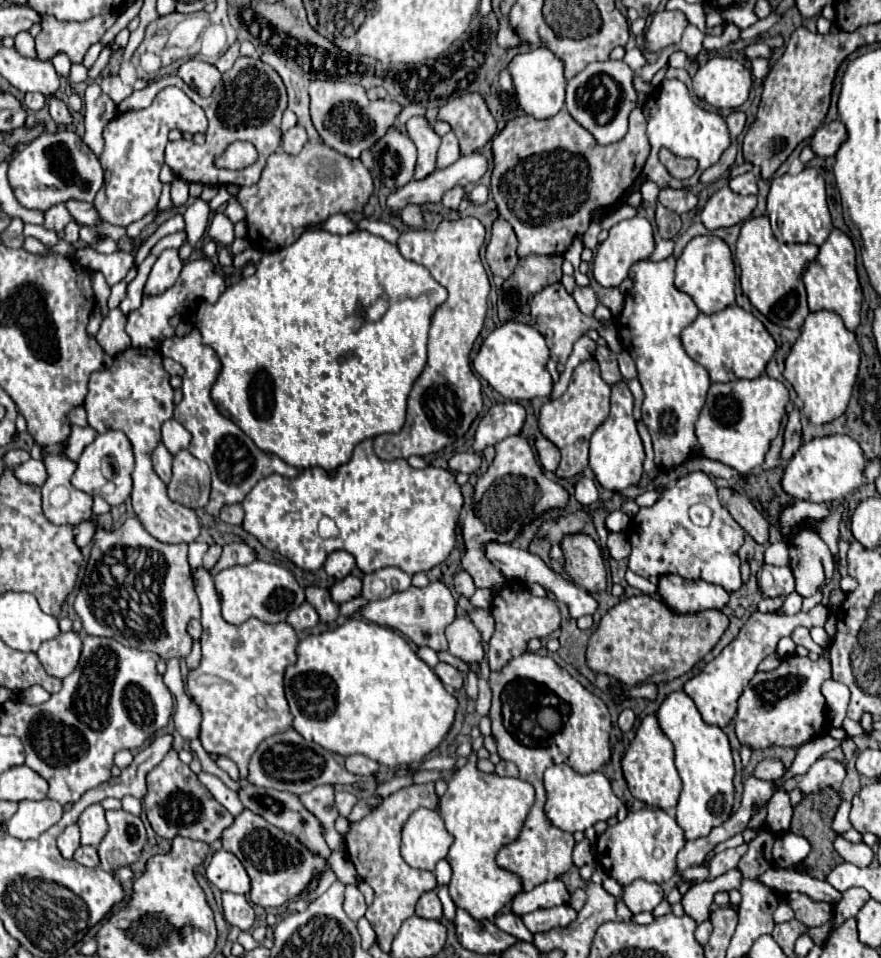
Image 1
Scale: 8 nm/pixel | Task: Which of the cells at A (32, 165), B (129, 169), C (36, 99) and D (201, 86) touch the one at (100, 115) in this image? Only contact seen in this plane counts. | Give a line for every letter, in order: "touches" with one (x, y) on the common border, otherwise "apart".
A: touches (90, 148)
B: touches (102, 134)
C: apart
D: apart

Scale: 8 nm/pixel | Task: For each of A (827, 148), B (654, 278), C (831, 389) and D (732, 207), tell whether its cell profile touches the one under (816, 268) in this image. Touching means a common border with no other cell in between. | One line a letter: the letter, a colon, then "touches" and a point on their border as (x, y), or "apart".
A: apart
B: apart
C: touches (837, 314)
D: apart

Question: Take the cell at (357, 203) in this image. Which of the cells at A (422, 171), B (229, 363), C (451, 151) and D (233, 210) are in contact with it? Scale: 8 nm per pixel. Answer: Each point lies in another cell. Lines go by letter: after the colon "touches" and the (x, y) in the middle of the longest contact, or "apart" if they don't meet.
A: apart
B: touches (285, 245)
C: apart
D: touches (242, 207)

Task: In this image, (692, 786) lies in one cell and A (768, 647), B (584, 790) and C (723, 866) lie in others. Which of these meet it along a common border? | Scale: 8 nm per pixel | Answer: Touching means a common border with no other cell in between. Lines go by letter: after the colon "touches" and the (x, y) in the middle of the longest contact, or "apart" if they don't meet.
A: touches (700, 713)
B: apart
C: apart

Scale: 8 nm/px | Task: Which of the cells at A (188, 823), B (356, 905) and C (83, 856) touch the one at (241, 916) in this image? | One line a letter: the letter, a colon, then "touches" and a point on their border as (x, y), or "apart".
A: apart
B: apart
C: apart

